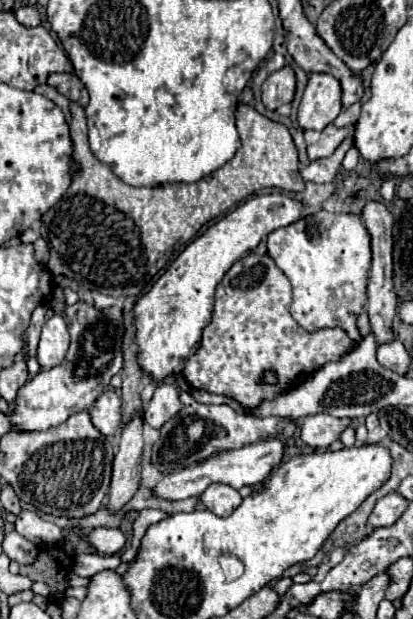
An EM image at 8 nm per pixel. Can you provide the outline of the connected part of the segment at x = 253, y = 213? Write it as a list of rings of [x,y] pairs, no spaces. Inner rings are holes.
[[[282,193],[252,197],[238,205],[204,235],[196,237],[168,267],[168,271],[154,283],[154,287],[134,305],[136,315],[136,343],[140,347],[138,363],[152,377],[162,381],[168,375],[178,375],[184,361],[200,345],[202,329],[208,325],[214,307],[214,289],[224,273],[274,229],[296,223],[304,217],[304,203]]]

